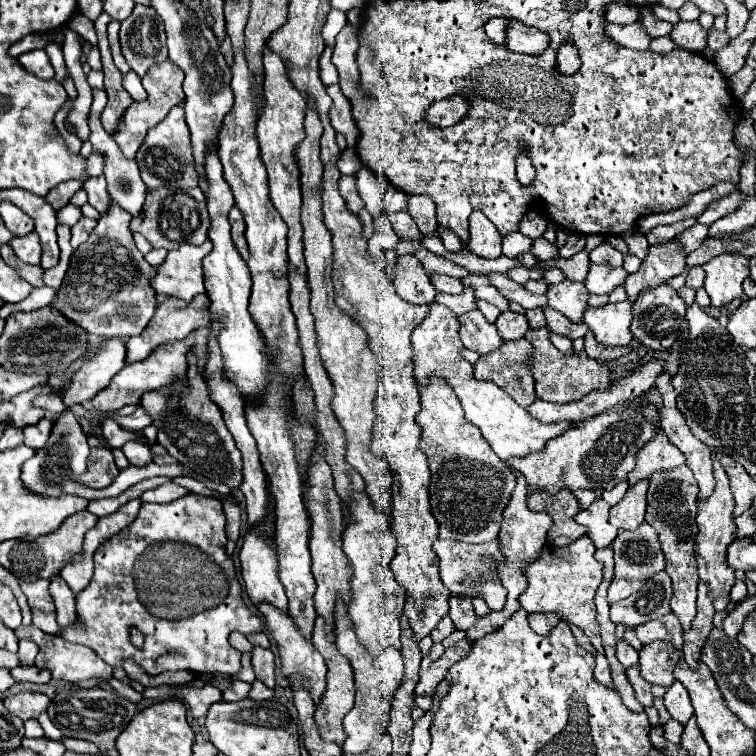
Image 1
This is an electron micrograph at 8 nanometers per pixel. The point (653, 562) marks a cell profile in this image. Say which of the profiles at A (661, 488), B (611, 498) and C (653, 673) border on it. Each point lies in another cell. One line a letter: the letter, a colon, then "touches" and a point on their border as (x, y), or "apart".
A: touches (659, 542)
B: apart
C: apart

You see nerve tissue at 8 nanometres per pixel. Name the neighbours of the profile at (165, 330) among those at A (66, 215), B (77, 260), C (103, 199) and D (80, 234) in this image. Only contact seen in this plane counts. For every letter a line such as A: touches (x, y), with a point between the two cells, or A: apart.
A: apart
B: touches (147, 323)
C: apart
D: apart

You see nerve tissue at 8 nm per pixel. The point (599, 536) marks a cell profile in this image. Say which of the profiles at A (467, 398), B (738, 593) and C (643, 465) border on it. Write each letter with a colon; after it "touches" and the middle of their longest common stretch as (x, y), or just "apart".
A: apart
B: apart
C: apart

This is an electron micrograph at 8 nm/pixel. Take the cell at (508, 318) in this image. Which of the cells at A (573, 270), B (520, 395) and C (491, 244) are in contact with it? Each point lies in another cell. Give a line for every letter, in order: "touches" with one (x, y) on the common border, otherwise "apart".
A: apart
B: touches (514, 339)
C: apart

